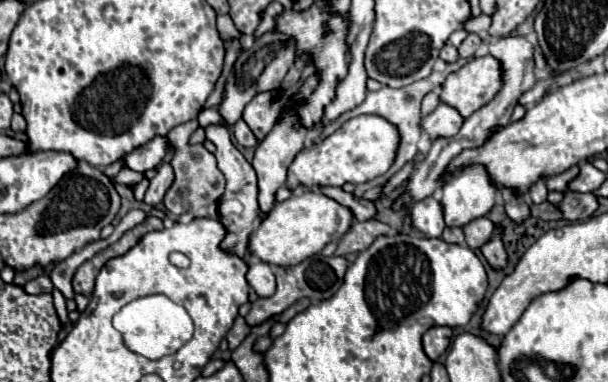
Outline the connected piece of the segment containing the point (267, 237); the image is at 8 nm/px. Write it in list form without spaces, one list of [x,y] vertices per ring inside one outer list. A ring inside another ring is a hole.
[[[305,191],[289,197],[283,203],[275,203],[273,211],[267,215],[267,219],[259,225],[253,239],[249,241],[249,249],[265,263],[283,267],[297,265],[307,257],[319,253],[327,243],[341,239],[351,229],[353,219],[353,213],[345,205],[321,193]]]

